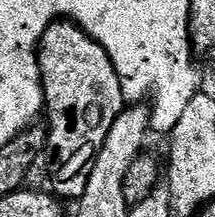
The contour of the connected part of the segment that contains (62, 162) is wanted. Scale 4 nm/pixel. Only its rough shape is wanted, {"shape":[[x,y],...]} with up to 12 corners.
{"shape":[[84,26],[46,29],[51,191],[76,201],[127,106]]}

